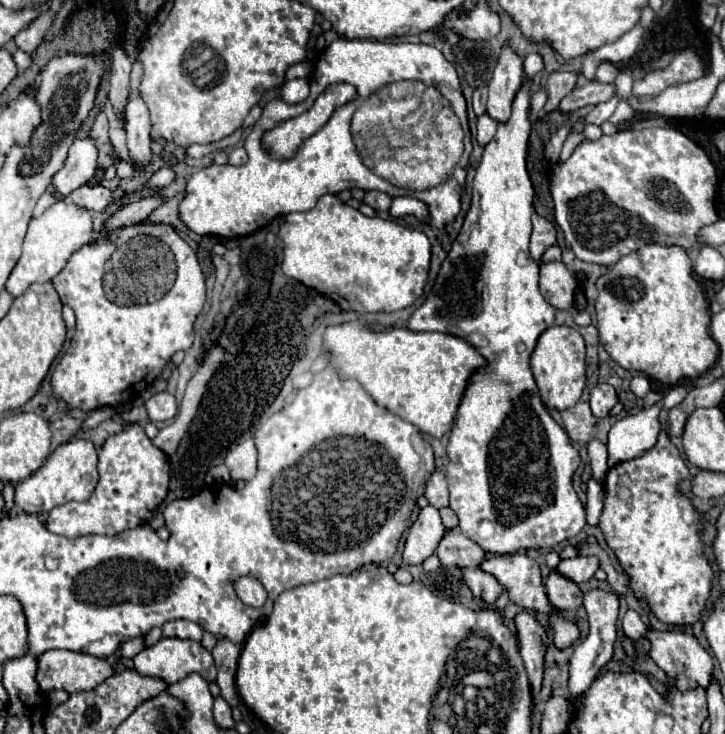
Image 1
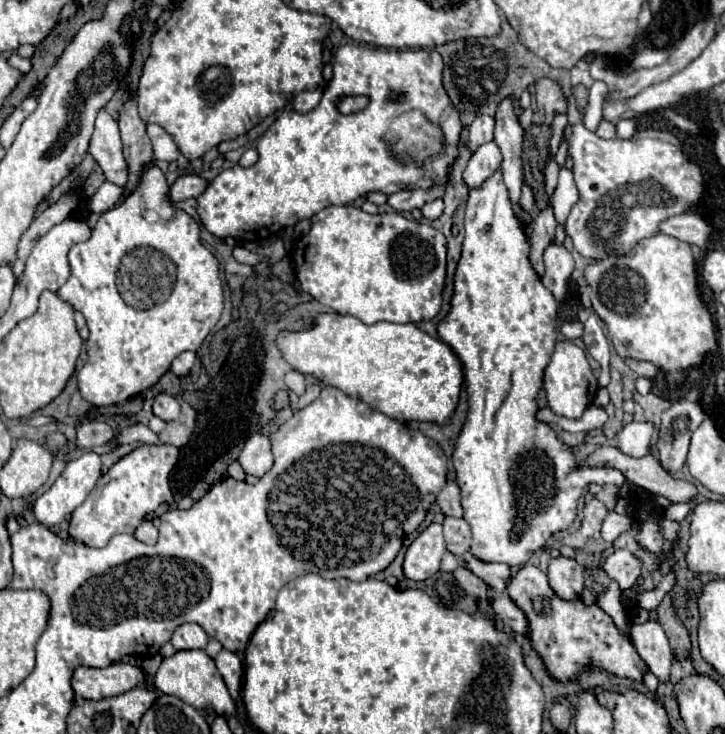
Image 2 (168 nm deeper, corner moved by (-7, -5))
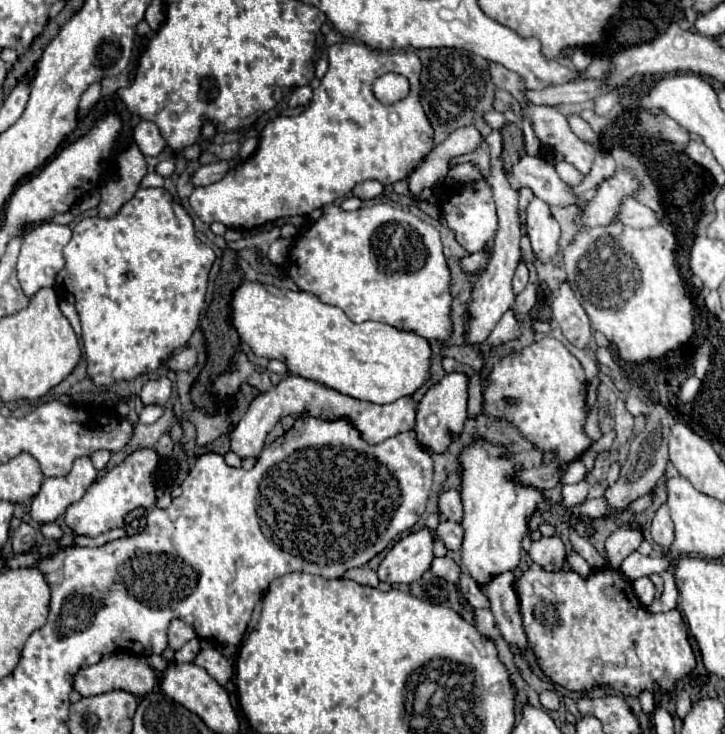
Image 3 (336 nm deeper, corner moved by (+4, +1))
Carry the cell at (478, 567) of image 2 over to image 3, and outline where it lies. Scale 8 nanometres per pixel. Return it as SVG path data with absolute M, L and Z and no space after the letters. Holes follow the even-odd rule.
M503 572L485 586L485 594L491 602L491 610L495 616L495 624L505 638L505 642L513 644L519 652L527 648L527 636L523 630L523 620L519 612L519 596L515 590L513 572Z

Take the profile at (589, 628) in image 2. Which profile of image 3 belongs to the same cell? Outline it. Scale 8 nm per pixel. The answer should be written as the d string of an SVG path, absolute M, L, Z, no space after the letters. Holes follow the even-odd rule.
M537 564L515 584L521 600L521 616L527 632L527 640L533 646L537 662L547 678L571 692L589 692L597 686L609 686L619 690L623 696L637 698L643 690L653 692L661 688L663 694L671 694L677 680L689 674L697 662L693 648L689 644L687 626L679 610L669 612L649 612L633 592L631 582L621 574L621 570L601 568L593 570L589 578L581 578L573 570L547 572Z

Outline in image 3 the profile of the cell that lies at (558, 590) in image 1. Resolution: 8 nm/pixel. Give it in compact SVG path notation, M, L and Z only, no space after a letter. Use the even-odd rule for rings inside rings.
M541 536L541 540L535 540L531 544L529 556L545 570L561 570L565 562L565 546L559 536Z

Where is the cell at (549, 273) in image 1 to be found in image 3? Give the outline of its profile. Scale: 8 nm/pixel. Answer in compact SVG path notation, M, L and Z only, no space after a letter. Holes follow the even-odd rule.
M533 198L529 202L525 214L527 214L527 234L529 234L535 256L543 262L551 260L559 246L557 244L559 240L557 220L551 216L549 206L539 198Z

